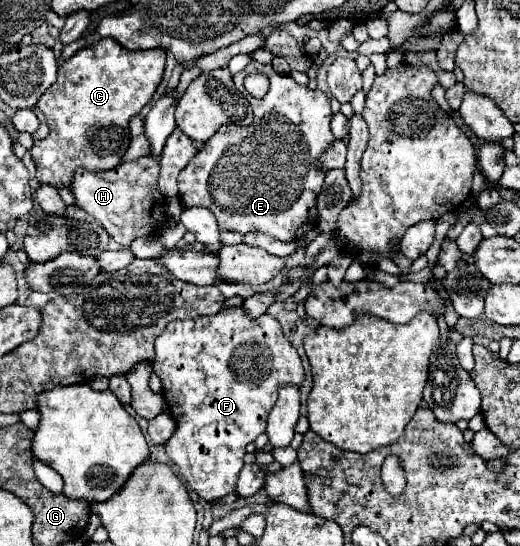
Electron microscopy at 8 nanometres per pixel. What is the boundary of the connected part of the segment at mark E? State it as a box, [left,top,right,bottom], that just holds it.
[179,60,335,242]

